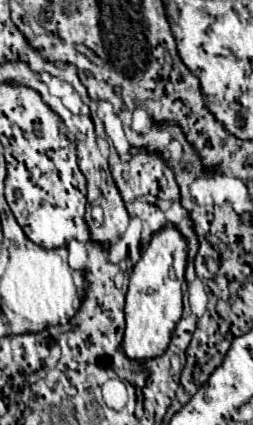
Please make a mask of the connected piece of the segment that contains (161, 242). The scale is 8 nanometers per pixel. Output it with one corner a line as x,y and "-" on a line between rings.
167,225
157,231
149,245
143,247
141,259
133,267
129,277
129,291
125,299
125,337
123,351
129,359
151,359
163,353
171,341
173,329
181,319
181,299
187,267
187,239
173,227

